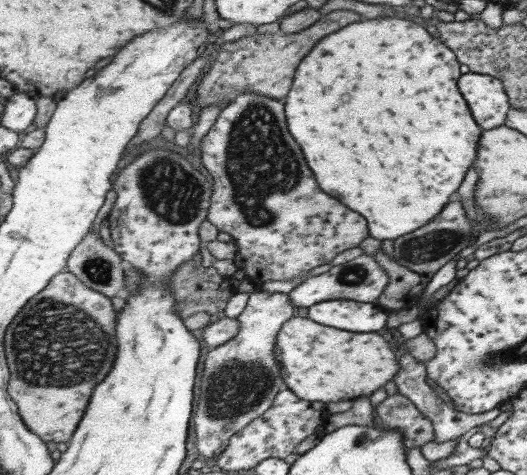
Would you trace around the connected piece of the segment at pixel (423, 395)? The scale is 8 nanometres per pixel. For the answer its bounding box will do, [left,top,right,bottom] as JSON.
[396,352,500,443]

